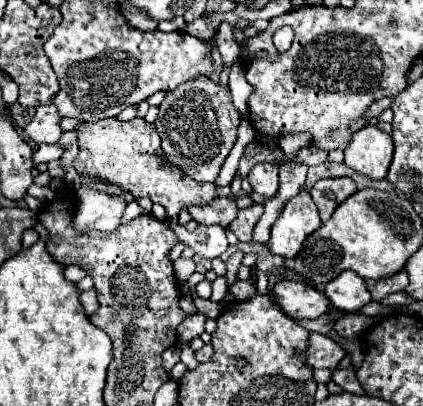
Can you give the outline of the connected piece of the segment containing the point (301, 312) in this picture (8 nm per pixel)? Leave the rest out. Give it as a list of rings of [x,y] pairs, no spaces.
[[[282,280],[272,290],[286,314],[298,318],[318,318],[330,310],[330,300],[310,284]]]

